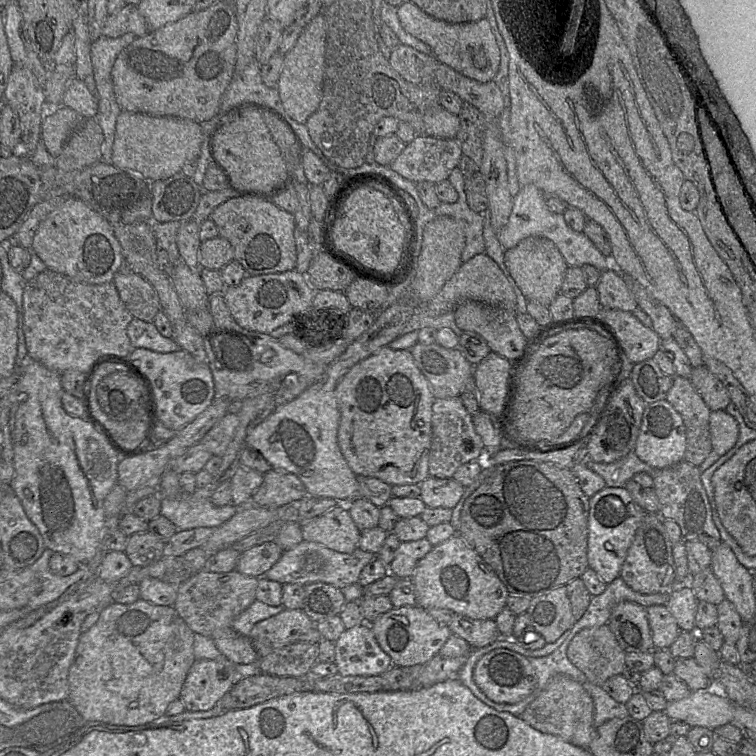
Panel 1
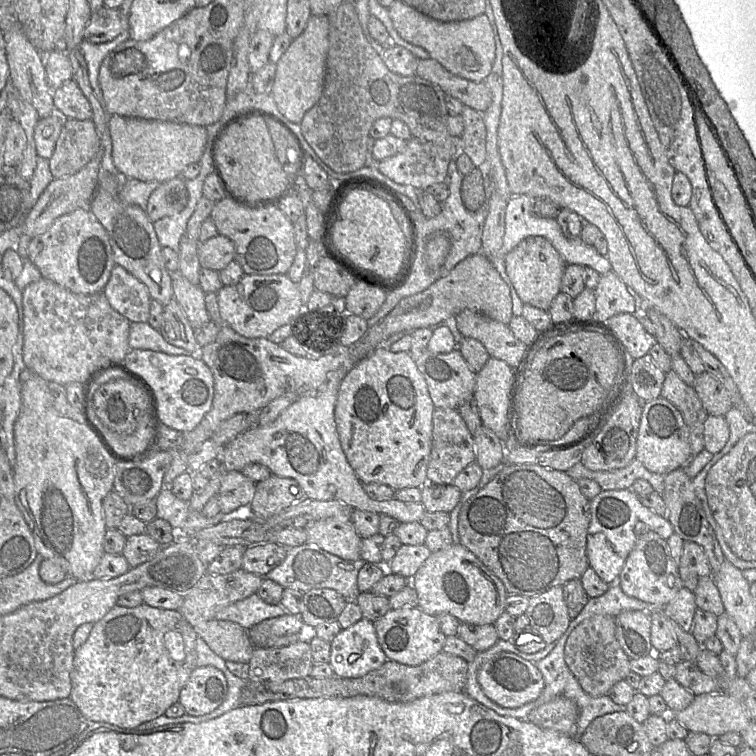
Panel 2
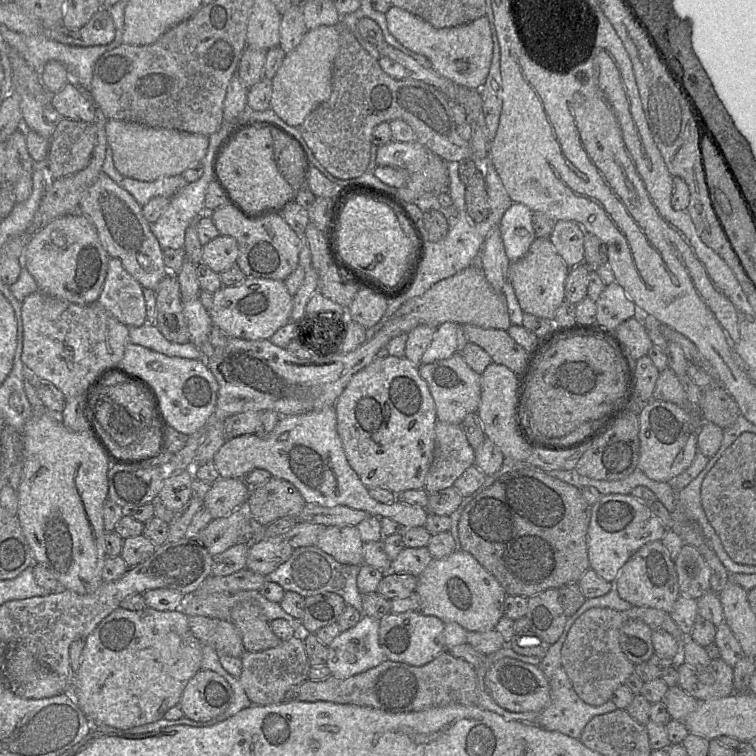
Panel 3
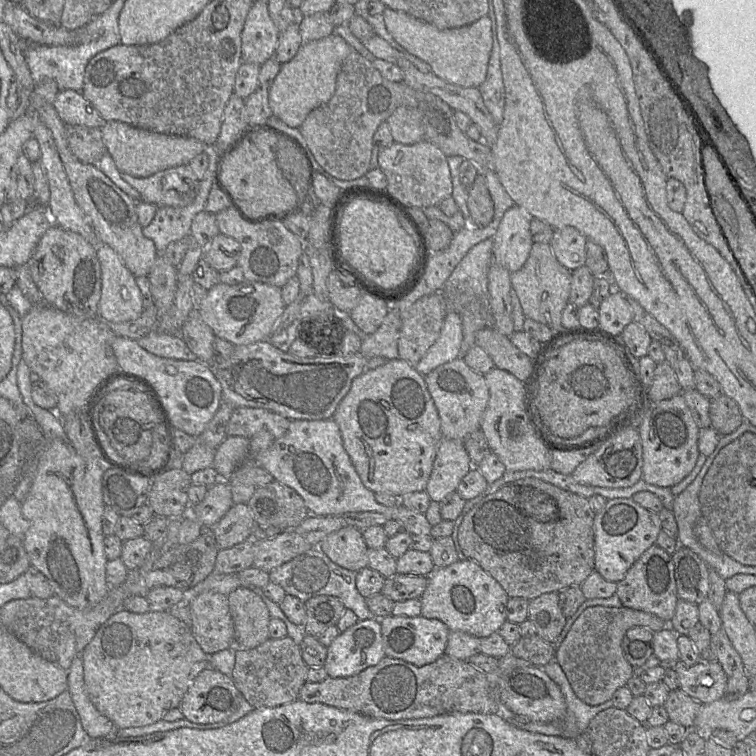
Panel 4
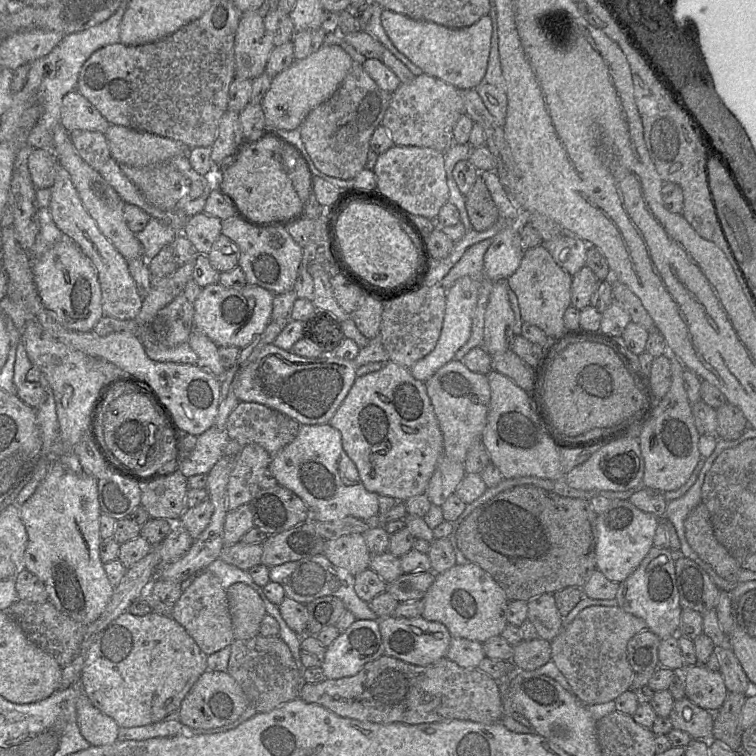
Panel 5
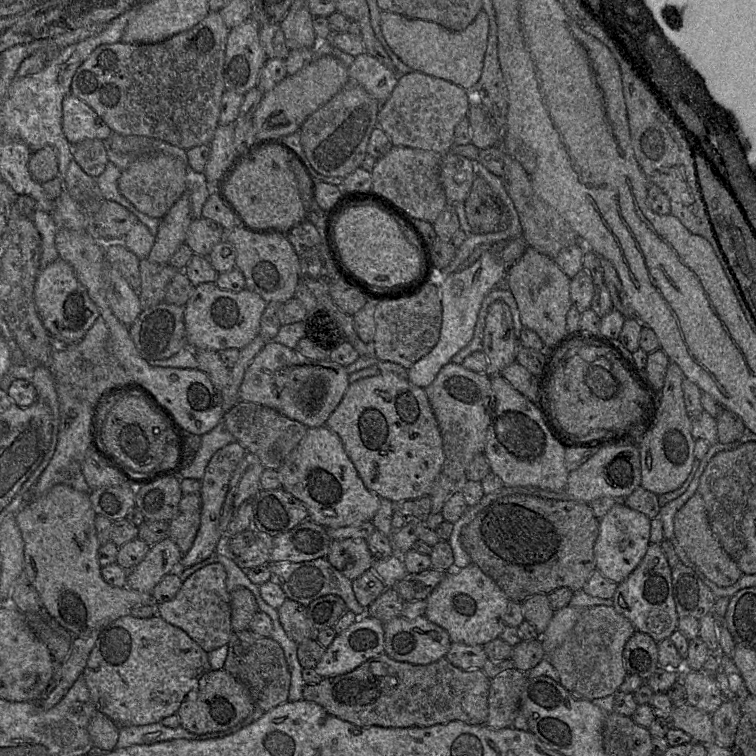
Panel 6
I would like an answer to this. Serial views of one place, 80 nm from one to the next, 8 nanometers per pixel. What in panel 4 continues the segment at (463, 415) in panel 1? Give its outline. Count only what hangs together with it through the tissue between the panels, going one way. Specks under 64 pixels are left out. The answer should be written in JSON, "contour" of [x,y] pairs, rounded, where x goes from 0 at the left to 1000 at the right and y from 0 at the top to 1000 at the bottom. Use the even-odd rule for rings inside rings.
{"contour":[[[585,579],[574,610],[571,626],[563,643],[563,652],[573,664],[583,664],[593,653],[604,651],[611,634],[624,620],[624,611],[612,583]]]}

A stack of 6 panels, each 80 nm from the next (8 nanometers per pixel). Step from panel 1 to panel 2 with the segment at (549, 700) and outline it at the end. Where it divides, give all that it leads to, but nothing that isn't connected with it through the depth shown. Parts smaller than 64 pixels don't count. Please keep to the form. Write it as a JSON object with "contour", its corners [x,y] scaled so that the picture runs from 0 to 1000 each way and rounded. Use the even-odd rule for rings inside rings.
{"contour":[[[737,921],[704,939],[696,951],[714,963],[762,974],[765,948],[762,929],[746,921]]]}

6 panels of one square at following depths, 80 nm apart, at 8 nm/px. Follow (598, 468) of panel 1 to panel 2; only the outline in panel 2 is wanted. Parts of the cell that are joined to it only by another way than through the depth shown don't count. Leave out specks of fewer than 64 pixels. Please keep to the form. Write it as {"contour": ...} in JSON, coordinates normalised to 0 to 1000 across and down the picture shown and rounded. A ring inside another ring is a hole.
{"contour":[[[841,606],[831,616],[811,623],[783,623],[765,612],[749,626],[759,635],[770,632],[786,635],[796,648],[833,647],[844,634],[857,636],[864,648],[874,655],[878,648],[877,628],[860,624]]]}

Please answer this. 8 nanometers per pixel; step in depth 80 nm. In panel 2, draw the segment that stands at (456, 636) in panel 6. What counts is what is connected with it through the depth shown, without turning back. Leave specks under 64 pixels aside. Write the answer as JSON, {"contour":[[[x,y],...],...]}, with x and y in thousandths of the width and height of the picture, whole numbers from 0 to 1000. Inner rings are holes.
{"contour":[[[598,720],[565,738],[544,766],[553,803],[569,815],[595,812],[608,824],[653,825],[665,811],[672,788],[663,767],[610,720]]]}

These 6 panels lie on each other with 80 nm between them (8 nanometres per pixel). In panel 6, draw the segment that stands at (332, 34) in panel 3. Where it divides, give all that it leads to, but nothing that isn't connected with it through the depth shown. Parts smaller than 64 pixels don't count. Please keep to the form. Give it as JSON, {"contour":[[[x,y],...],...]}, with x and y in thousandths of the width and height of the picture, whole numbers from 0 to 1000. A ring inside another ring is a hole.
{"contour":[[[440,74],[413,79],[389,99],[380,99],[348,130],[333,153],[339,184],[374,183],[394,175],[402,160],[447,123],[460,107],[460,89]]]}

